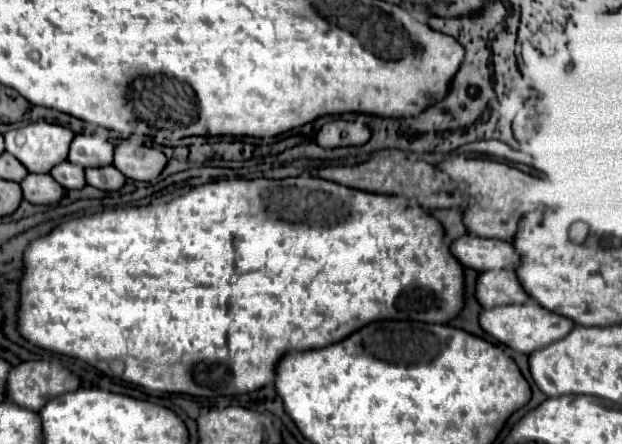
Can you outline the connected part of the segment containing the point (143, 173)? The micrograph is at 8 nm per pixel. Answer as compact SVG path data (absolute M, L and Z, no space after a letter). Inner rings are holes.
M123 142L115 148L113 166L131 180L145 180L151 182L163 170L167 158L161 150L147 148L147 146L133 146Z

